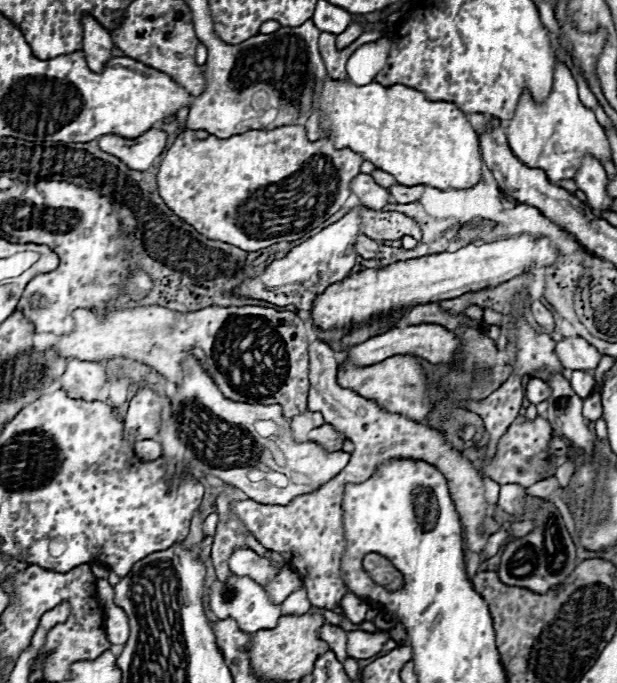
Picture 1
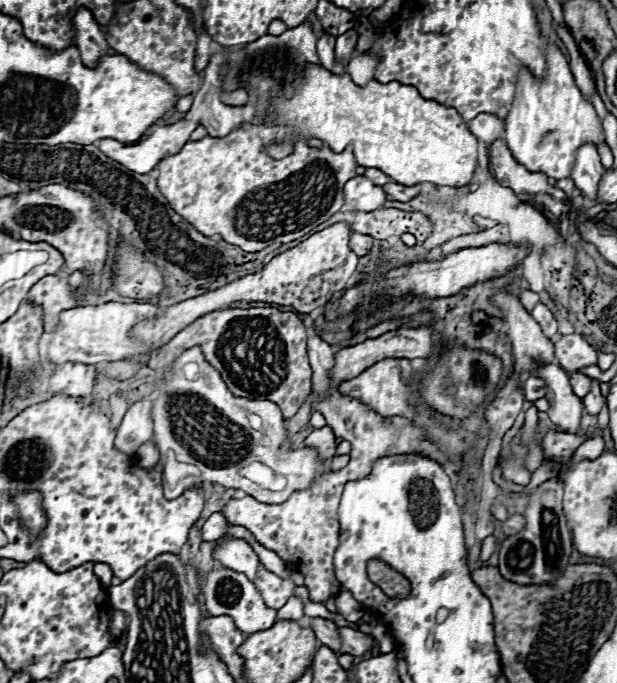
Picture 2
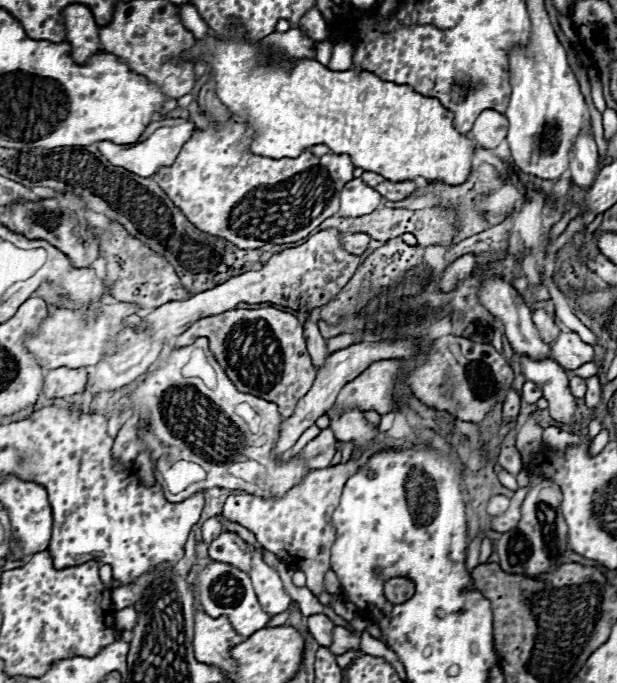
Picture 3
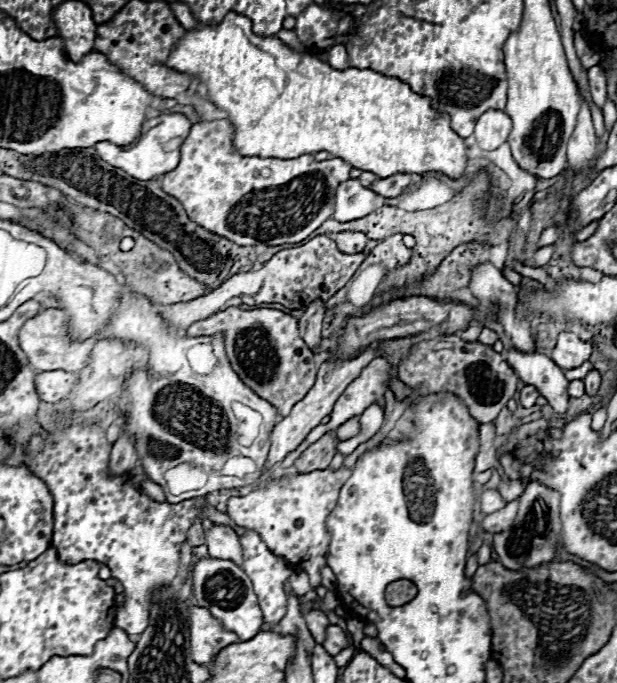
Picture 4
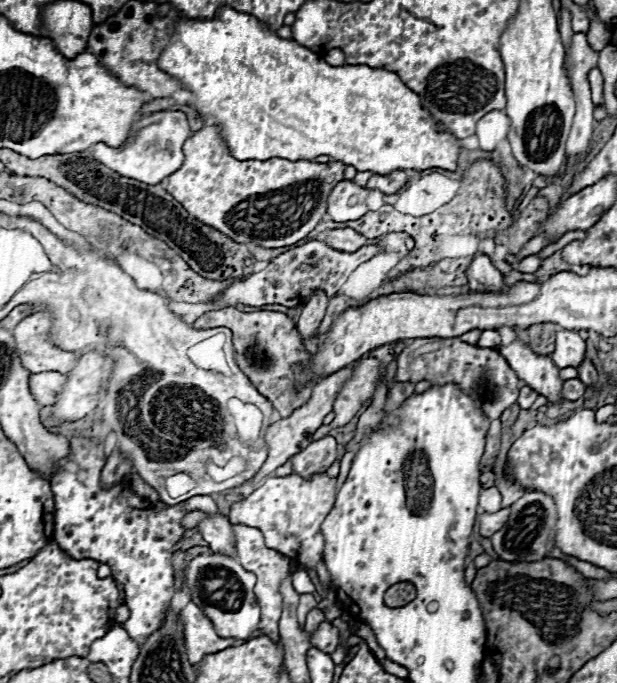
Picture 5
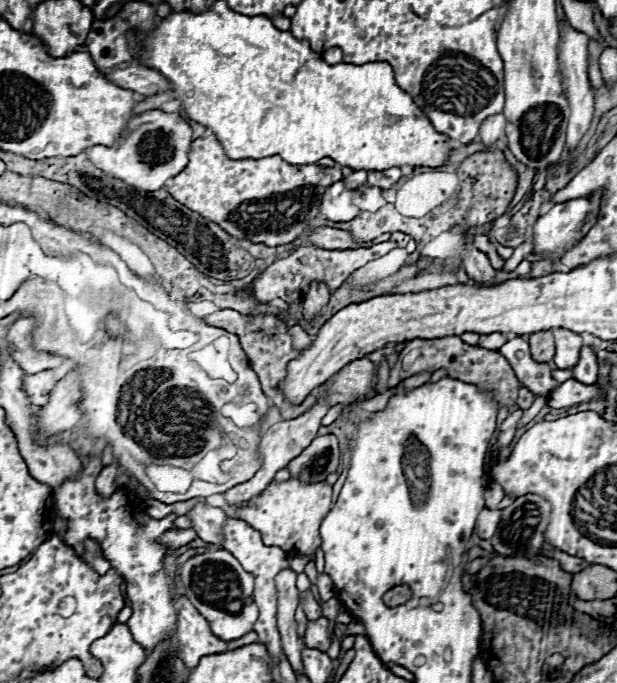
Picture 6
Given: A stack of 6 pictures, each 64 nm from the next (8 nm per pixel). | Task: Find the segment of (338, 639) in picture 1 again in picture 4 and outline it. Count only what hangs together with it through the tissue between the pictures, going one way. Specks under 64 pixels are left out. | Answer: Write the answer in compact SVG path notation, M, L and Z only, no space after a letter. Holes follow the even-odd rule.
M310 610L306 616L306 626L310 630L310 634L314 636L314 640L320 644L324 640L324 628L330 626L326 614L322 610Z

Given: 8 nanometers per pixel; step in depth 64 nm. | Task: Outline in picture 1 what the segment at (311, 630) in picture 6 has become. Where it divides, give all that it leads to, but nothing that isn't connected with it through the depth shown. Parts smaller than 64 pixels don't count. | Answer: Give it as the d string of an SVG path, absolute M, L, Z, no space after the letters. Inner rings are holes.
M356 630L356 632L346 632L348 636L348 642L346 642L346 652L348 656L352 658L372 658L376 656L384 642L390 638L388 632L362 632L362 630Z

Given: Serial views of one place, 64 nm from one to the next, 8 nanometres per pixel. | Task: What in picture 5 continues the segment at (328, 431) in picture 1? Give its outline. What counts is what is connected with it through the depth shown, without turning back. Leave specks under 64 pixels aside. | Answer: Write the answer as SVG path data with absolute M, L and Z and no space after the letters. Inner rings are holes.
M324 436L314 440L308 448L290 458L294 474L302 478L312 478L314 474L324 474L338 458L334 436Z

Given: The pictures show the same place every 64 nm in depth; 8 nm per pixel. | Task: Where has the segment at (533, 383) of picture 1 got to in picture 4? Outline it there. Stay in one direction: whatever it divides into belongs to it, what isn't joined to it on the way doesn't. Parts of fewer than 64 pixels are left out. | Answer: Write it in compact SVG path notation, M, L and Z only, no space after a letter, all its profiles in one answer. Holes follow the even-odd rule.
M524 386L524 388L520 390L518 404L520 404L520 406L524 406L524 408L532 408L538 396L540 396L540 394L538 394L538 390L536 390L534 386Z

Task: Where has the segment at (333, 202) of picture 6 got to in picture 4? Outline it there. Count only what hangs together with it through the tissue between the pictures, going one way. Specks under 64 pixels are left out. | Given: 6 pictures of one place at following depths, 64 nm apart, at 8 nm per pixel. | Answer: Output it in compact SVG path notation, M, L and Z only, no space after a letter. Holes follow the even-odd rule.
M356 178L346 180L338 186L334 196L334 214L332 218L338 222L350 222L356 218L364 218L374 210L374 196L370 188L364 188Z

